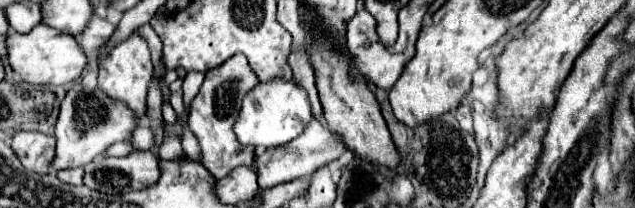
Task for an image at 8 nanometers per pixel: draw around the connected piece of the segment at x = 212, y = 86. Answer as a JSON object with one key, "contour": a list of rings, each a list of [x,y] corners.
{"contour":[[[236,53],[230,57],[226,63],[220,67],[214,67],[206,73],[206,79],[198,91],[198,95],[192,99],[190,105],[190,117],[188,117],[188,127],[198,139],[200,145],[200,163],[216,177],[222,179],[230,169],[238,165],[252,167],[254,165],[254,148],[251,146],[242,146],[238,139],[234,137],[234,121],[238,117],[240,103],[244,95],[258,83],[256,73],[250,69],[246,57],[242,53]]]}

